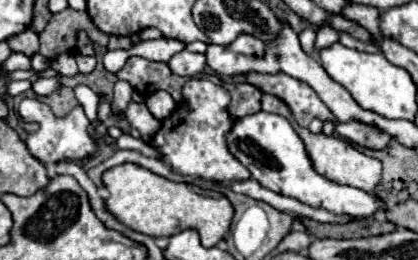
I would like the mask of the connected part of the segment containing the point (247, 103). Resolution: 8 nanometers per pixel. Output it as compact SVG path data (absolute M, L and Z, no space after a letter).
M249 83L237 85L235 89L235 109L229 109L235 117L245 117L261 109L261 91Z

